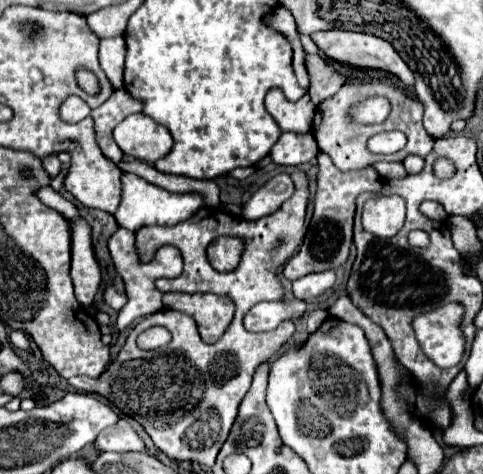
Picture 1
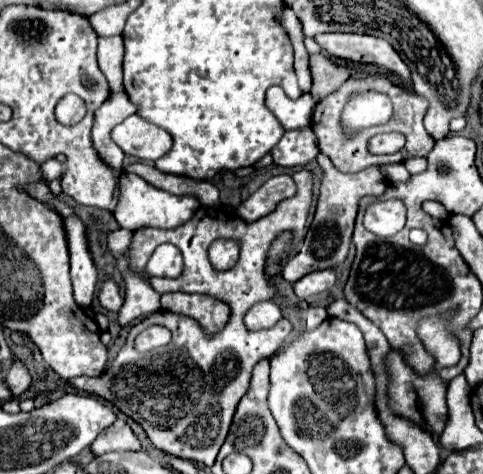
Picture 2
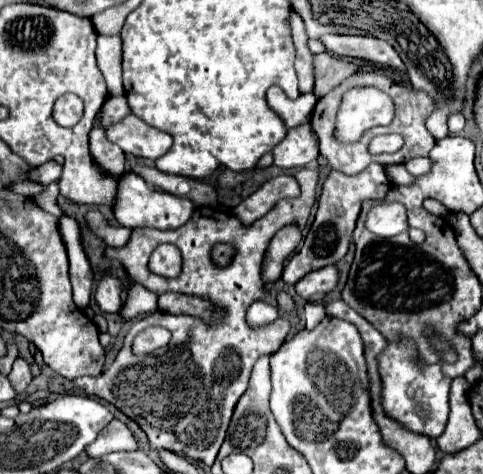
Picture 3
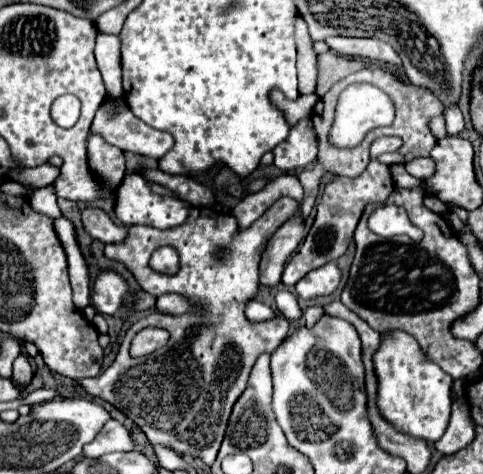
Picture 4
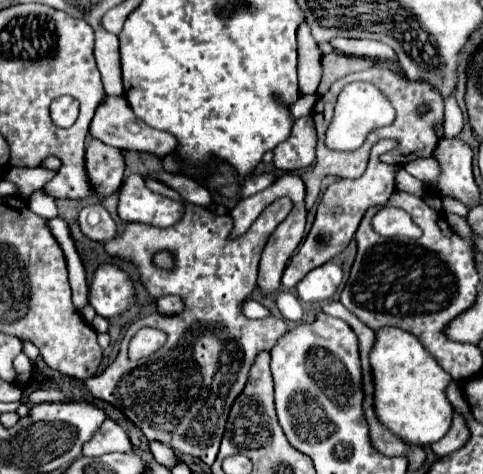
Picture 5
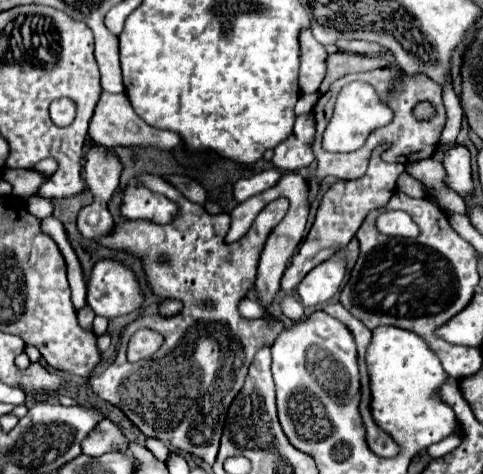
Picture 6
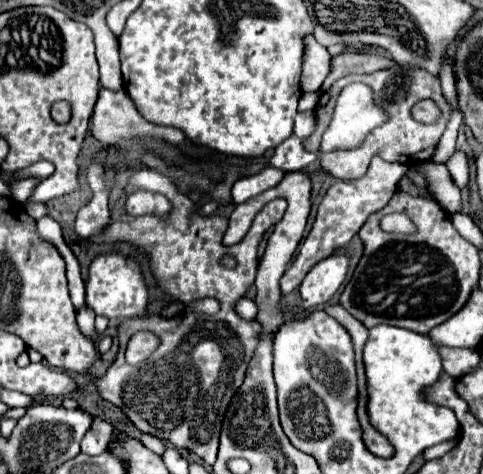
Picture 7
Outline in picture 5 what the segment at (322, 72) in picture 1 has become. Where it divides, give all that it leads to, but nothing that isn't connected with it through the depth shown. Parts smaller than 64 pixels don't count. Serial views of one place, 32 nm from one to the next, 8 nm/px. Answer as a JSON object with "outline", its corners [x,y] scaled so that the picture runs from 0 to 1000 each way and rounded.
{"outline":[[[671,114],[671,160],[658,186],[658,198],[675,198],[683,177],[696,173],[700,165],[712,165],[716,156],[729,152],[745,152],[745,148],[762,148],[770,139],[778,139],[787,127],[770,127],[770,122],[745,122],[745,118],[712,118],[712,114]]]}

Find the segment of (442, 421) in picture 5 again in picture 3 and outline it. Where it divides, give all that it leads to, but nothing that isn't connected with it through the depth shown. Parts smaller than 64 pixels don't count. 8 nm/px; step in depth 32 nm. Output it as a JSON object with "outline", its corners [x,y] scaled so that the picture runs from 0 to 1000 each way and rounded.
{"outline":[[[845,709],[824,722],[803,722],[778,759],[791,797],[791,861],[799,878],[857,916],[874,916],[890,928],[911,924],[932,873],[928,831],[936,797],[919,793],[911,772],[874,768],[865,759],[865,734]]]}

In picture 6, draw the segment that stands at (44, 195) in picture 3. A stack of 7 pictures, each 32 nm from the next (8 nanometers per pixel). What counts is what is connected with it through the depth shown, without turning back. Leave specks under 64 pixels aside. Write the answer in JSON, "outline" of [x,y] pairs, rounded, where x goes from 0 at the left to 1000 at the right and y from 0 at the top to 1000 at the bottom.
{"outline":[[[66,414],[66,418],[54,422],[54,439],[75,460],[91,460],[91,456],[108,451],[108,426],[104,422],[83,422],[75,414]]]}

